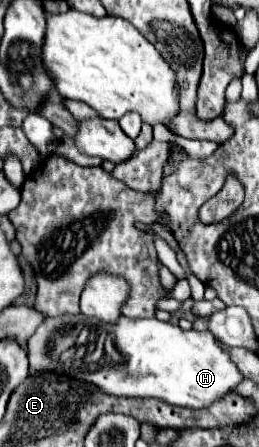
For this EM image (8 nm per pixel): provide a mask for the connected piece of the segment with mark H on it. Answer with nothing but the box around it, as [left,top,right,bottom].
[81,317,243,409]

